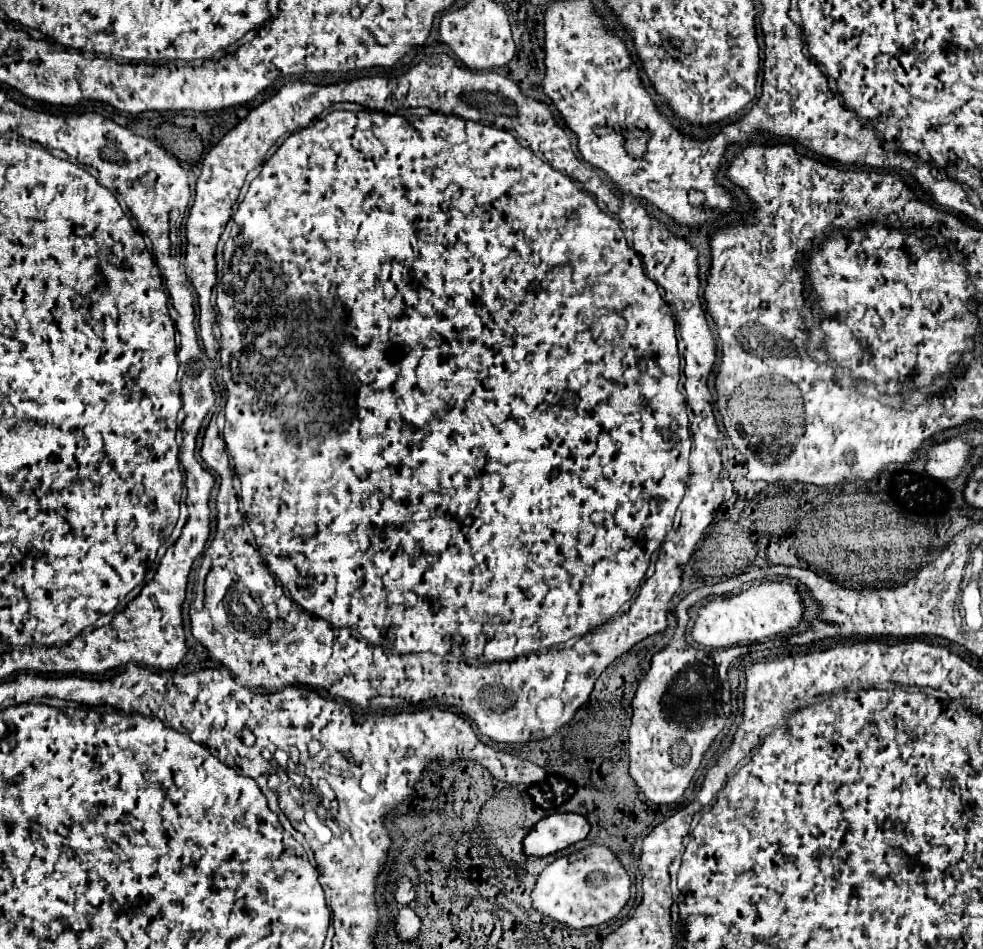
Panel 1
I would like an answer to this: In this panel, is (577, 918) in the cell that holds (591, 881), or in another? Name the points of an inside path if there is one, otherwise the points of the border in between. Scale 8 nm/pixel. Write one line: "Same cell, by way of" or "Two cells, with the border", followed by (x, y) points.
Same cell, by way of (578, 899)

